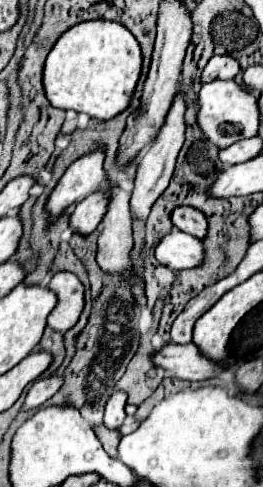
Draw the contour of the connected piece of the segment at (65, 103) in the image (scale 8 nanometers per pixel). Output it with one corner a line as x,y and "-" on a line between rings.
94,19
66,29
44,61
42,85
52,107
82,111
94,119
112,119
124,111
142,69
142,53
134,35
120,23

